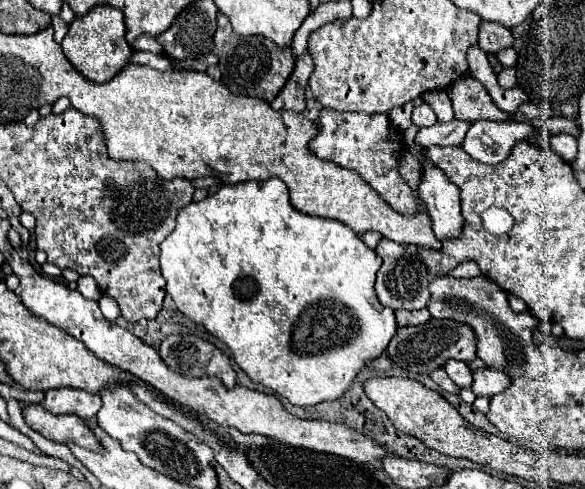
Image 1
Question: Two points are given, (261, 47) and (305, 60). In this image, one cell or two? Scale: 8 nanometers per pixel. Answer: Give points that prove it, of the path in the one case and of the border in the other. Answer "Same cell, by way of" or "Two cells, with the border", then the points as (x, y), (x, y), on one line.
Two cells, with the border (270, 102), (274, 101), (278, 93), (288, 82), (288, 79), (294, 72), (297, 58)

